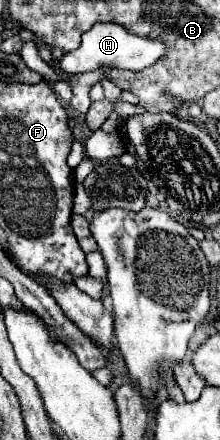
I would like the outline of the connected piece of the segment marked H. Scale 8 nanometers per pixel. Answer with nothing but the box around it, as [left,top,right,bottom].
[60,23,166,73]

